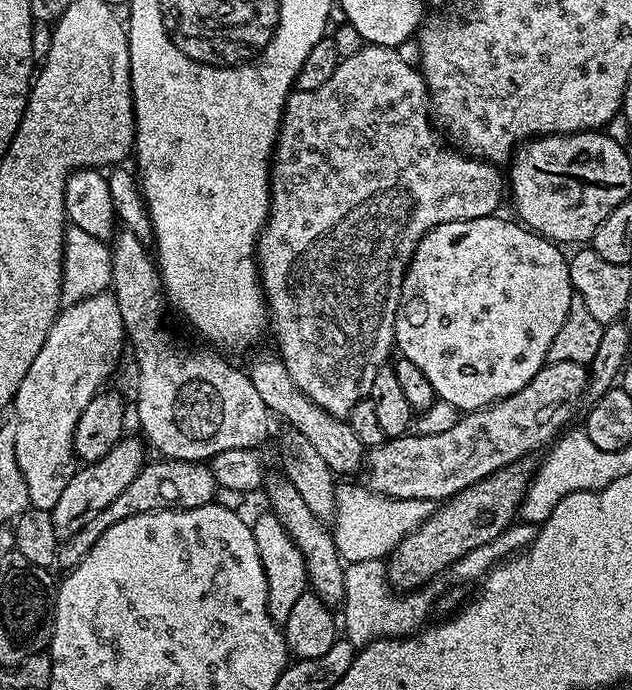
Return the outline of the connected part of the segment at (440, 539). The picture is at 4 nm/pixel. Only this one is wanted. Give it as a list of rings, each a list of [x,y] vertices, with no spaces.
[[[523,458],[507,464],[441,503],[426,522],[401,540],[387,557],[389,581],[400,590],[417,589],[428,581],[435,581],[439,572],[447,573],[451,565],[468,551],[502,534],[517,519],[520,503],[528,492],[534,471],[534,464],[530,461]]]

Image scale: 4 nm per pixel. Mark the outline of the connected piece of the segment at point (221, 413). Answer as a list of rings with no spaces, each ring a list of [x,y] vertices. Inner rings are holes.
[[[120,230],[113,235],[110,241],[110,249],[112,255],[112,283],[110,287],[111,295],[116,298],[116,305],[122,314],[122,322],[124,323],[124,331],[126,333],[127,343],[132,343],[132,348],[136,351],[136,372],[140,377],[136,380],[136,420],[140,423],[140,428],[143,439],[149,445],[152,444],[157,448],[161,457],[169,460],[195,460],[197,462],[211,461],[212,457],[216,456],[222,450],[242,450],[243,448],[250,448],[253,450],[259,449],[259,444],[263,442],[268,436],[268,419],[270,413],[266,402],[262,402],[262,397],[258,394],[258,390],[254,390],[254,382],[250,382],[247,371],[235,368],[232,364],[227,364],[222,360],[221,355],[215,354],[213,351],[208,352],[179,352],[178,349],[172,345],[172,336],[164,329],[164,308],[166,309],[166,296],[162,291],[160,283],[160,273],[154,263],[153,257],[144,250],[146,248],[145,241],[138,239],[138,237],[127,230]]]

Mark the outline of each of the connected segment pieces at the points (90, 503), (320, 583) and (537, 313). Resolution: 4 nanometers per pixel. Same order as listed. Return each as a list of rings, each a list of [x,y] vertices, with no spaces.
[[[121,438],[110,450],[110,454],[106,454],[101,460],[77,467],[70,482],[66,482],[66,490],[62,490],[58,502],[50,509],[54,530],[61,541],[78,534],[78,530],[82,530],[82,526],[86,526],[86,522],[90,522],[90,518],[94,514],[106,510],[106,506],[110,506],[110,502],[114,502],[114,498],[118,498],[118,494],[122,494],[122,490],[126,490],[126,486],[130,486],[130,482],[134,482],[134,478],[144,467],[146,463],[145,441],[140,438],[128,439]]]
[[[269,475],[266,480],[268,488],[268,504],[271,515],[278,517],[282,526],[290,534],[290,538],[298,546],[298,550],[304,559],[306,574],[311,591],[316,593],[323,604],[336,606],[343,598],[343,576],[345,565],[342,563],[338,550],[334,546],[331,533],[325,525],[314,516],[314,513],[306,506],[305,499],[298,494],[298,490],[287,479],[279,480]]]
[[[500,214],[473,220],[446,222],[434,226],[417,242],[412,260],[404,270],[404,281],[400,286],[400,300],[396,304],[394,344],[400,352],[399,355],[405,360],[414,362],[414,366],[418,366],[418,370],[422,370],[422,374],[426,374],[426,382],[430,382],[430,386],[436,391],[439,399],[450,402],[450,406],[454,406],[464,414],[476,412],[488,404],[493,404],[495,400],[501,400],[522,390],[522,386],[526,386],[526,382],[530,382],[530,378],[534,378],[534,374],[538,374],[538,370],[544,367],[548,357],[549,344],[554,340],[558,326],[562,326],[562,322],[566,320],[566,314],[574,303],[572,283],[568,277],[568,260],[560,252],[563,251],[545,236],[529,232],[523,224],[515,219],[503,220]]]

